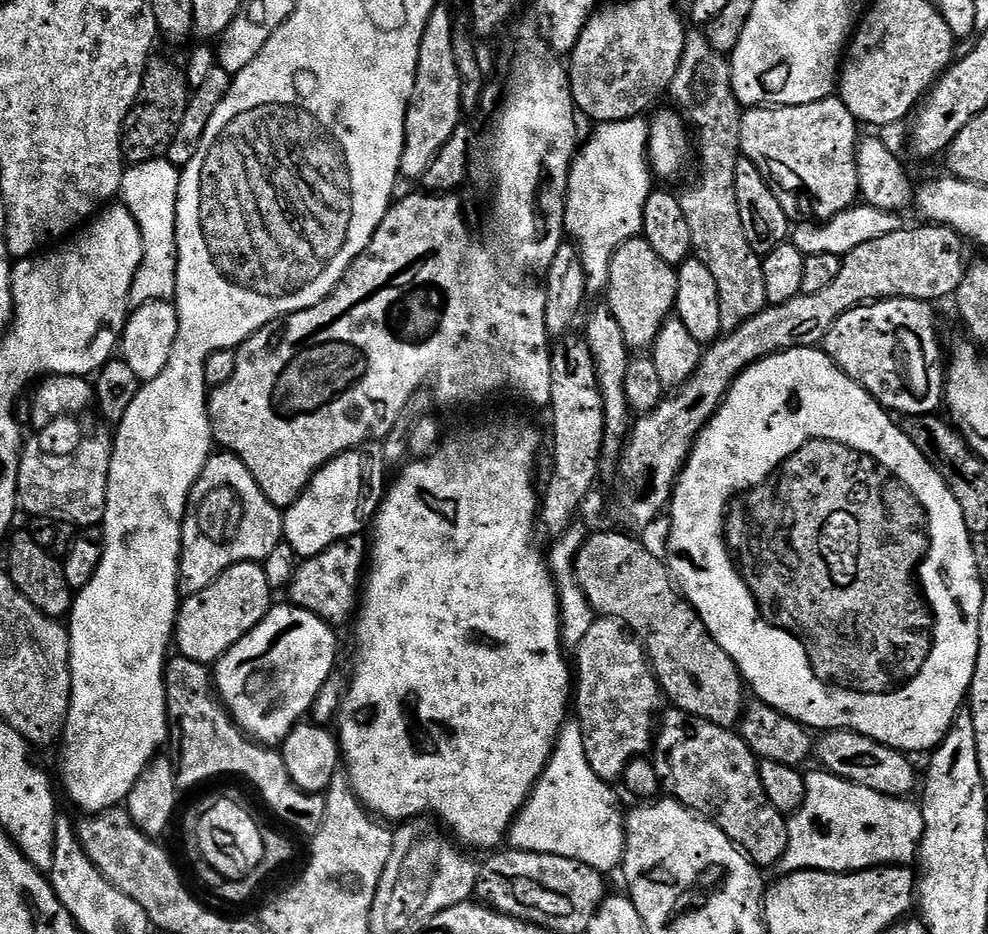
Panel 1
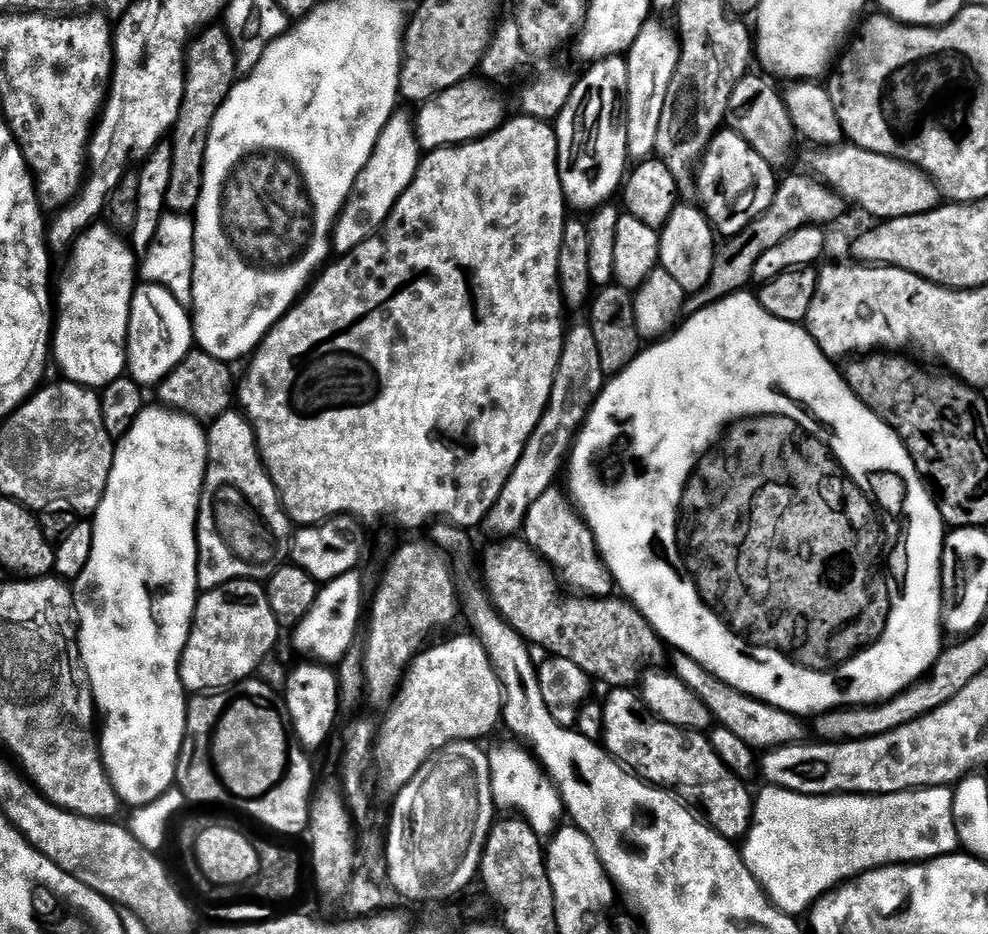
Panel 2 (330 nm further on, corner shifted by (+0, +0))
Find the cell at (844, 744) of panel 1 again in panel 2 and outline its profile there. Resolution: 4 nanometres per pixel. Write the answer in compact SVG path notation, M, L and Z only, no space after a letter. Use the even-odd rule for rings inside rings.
M673 651L671 655L671 671L682 682L686 682L686 686L690 686L690 690L694 690L694 694L698 694L702 702L706 702L713 721L719 727L731 730L752 749L771 750L787 744L798 744L805 739L805 721L801 717L793 716L792 713L781 708L764 704L761 700L756 700L745 692L740 692L734 686L722 682L713 672L703 668L697 660L687 656L685 652Z

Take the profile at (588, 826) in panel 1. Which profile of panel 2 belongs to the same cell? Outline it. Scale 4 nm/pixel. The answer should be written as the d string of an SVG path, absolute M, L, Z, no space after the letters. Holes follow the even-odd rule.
M496 748L488 752L488 761L492 767L492 793L496 799L496 807L500 810L510 808L520 811L517 813L528 820L536 832L548 836L559 827L558 820L564 814L563 800L539 761L529 751L522 750Z

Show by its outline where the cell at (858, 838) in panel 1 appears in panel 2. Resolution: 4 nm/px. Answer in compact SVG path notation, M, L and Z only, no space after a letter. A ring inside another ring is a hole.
M764 786L754 796L752 825L742 841L742 855L775 908L800 918L820 897L874 868L953 855L961 847L953 793L945 786L885 796L807 796Z

